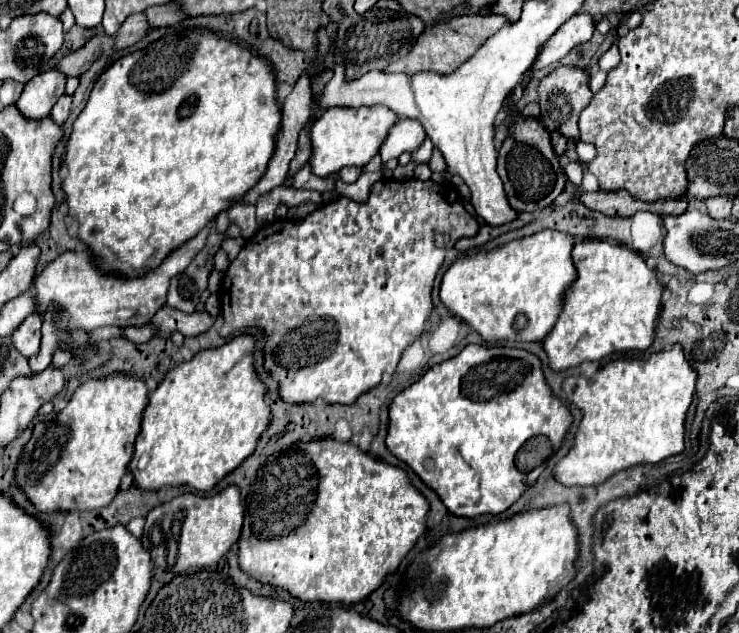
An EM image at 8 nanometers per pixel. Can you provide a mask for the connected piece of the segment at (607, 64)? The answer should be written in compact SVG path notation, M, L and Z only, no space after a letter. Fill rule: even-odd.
M613 44L601 58L599 58L599 70L611 70L611 68L615 68L617 64L619 64L619 50L617 50L617 46Z

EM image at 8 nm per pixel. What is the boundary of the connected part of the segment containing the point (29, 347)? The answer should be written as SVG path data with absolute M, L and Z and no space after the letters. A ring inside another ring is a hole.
M29 314L29 318L21 322L21 326L13 332L13 346L25 358L39 354L39 348L41 348L41 316L39 314Z

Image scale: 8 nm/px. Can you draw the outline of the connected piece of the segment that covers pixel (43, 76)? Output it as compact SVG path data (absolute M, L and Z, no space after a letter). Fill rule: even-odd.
M55 70L41 72L41 74L37 74L37 78L33 78L25 84L25 90L23 90L21 98L17 100L17 108L29 120L45 118L51 112L51 108L55 106L55 102L63 96L63 90L65 90L63 74L59 74Z

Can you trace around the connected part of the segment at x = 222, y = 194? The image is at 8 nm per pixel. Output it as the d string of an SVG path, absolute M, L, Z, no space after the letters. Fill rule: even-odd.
M179 28L175 32L169 32L167 36L151 42L145 50L119 58L97 78L87 106L73 124L71 140L65 154L67 178L63 182L63 190L67 194L69 214L79 220L79 238L99 258L103 270L109 270L113 274L143 276L147 268L155 268L157 264L161 264L161 260L171 250L193 238L219 212L243 200L243 194L247 194L259 182L261 174L265 174L265 166L269 166L269 158L273 158L273 134L277 134L277 122L281 122L275 84L277 78L273 78L273 70L269 70L269 62L265 62L265 58L257 58L257 54L251 54L235 38L199 28Z

